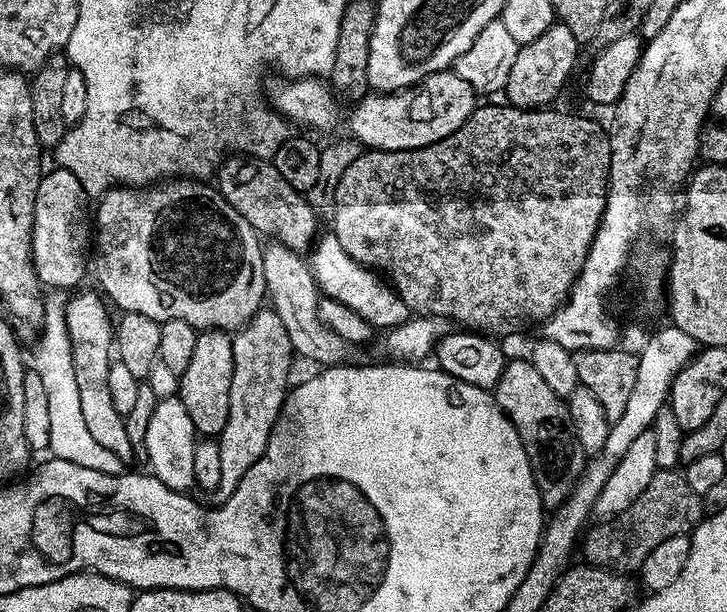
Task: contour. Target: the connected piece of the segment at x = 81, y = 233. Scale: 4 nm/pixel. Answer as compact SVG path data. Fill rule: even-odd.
M54 168L50 174L45 173L41 177L35 198L35 214L32 217L32 264L41 285L75 289L78 286L76 284L83 278L86 262L88 260L89 263L90 260L92 244L92 220L88 200L88 193L68 169Z

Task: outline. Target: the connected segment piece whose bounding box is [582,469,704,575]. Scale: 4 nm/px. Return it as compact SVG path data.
M657 469L654 478L650 480L649 486L630 507L614 517L601 521L600 525L592 530L590 528L585 533L582 540L582 548L584 544L583 559L598 568L608 569L620 575L637 573L642 562L649 557L655 546L666 541L667 538L689 535L703 518L703 497L700 497L696 491L691 489L683 473L677 469Z

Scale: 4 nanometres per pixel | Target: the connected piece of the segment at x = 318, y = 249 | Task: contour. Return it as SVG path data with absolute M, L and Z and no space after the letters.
M321 235L310 252L312 256L310 269L319 291L325 297L344 303L372 328L374 326L387 330L409 319L410 313L406 302L402 302L402 298L396 293L391 283L377 275L373 269L365 268L354 258L350 258L350 254L342 250L342 242L338 242L336 235L327 235L324 237Z

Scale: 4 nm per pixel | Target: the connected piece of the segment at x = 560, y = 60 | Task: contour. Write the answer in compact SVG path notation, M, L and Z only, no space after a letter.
M554 22L534 42L523 45L516 55L514 66L510 70L510 78L506 95L509 105L525 110L540 110L548 104L564 88L568 75L572 72L572 63L576 60L578 45L572 38L570 26Z

